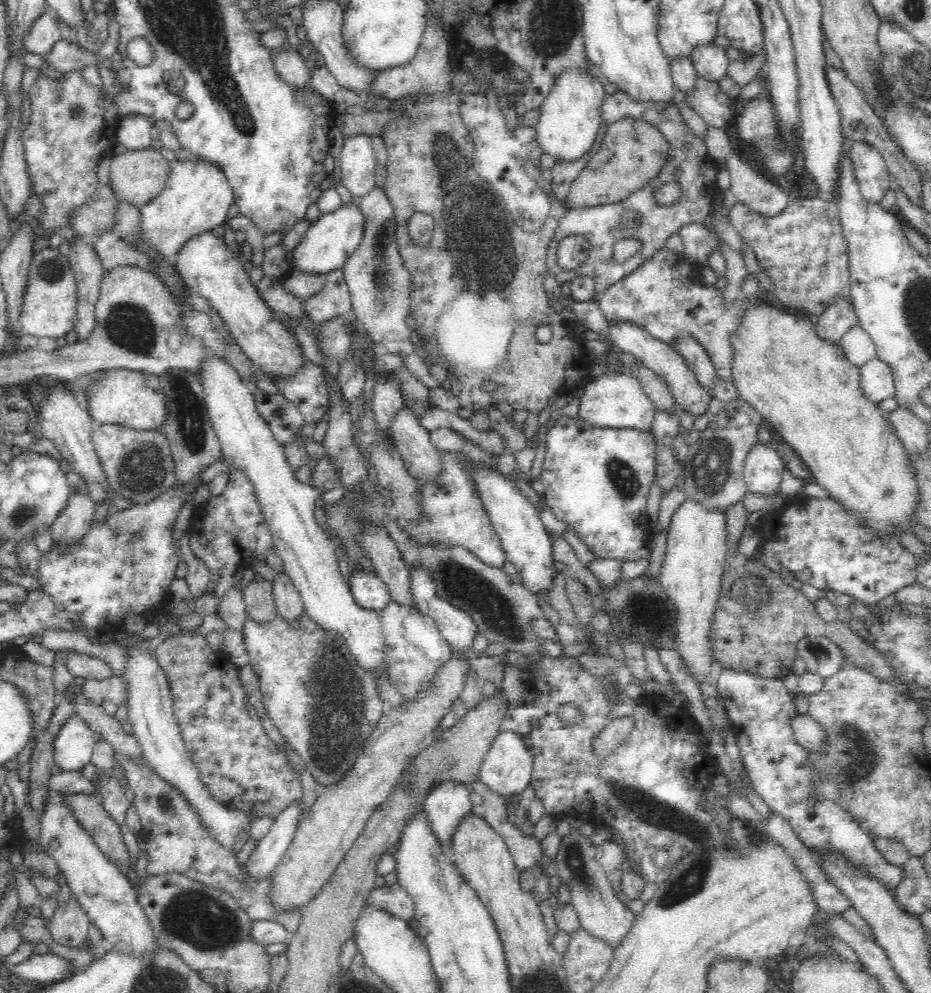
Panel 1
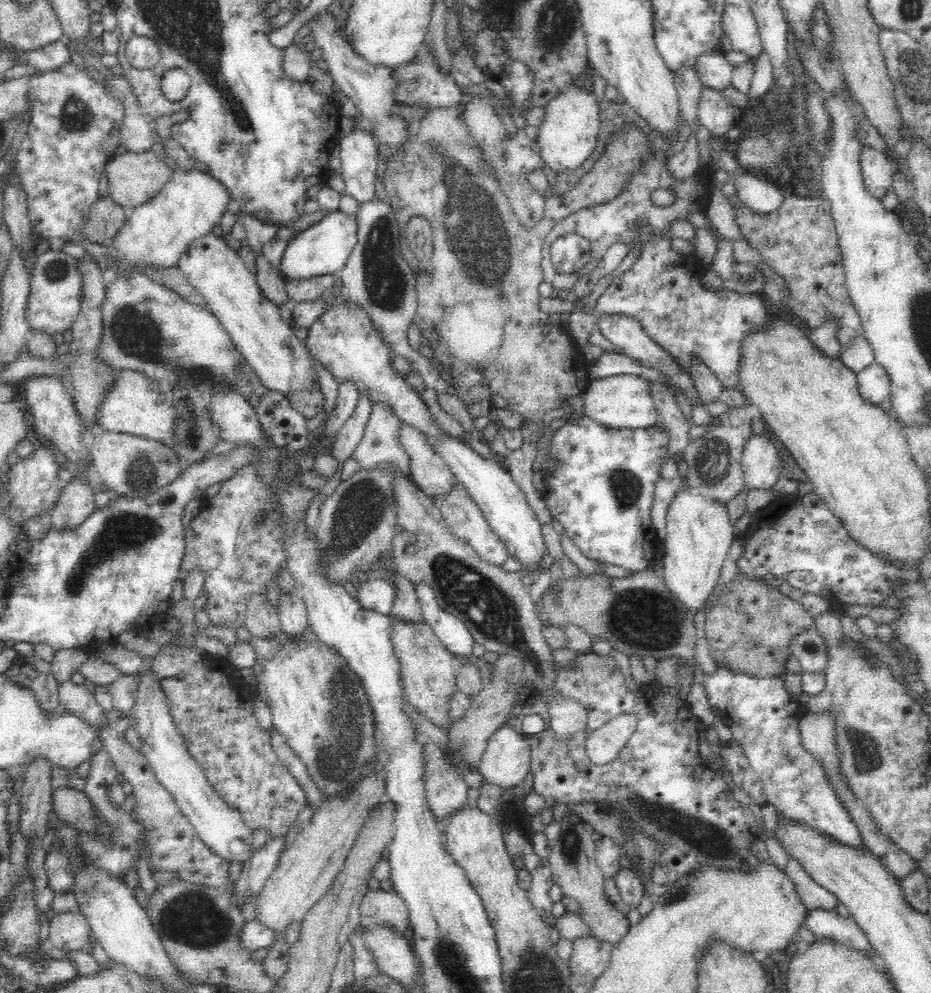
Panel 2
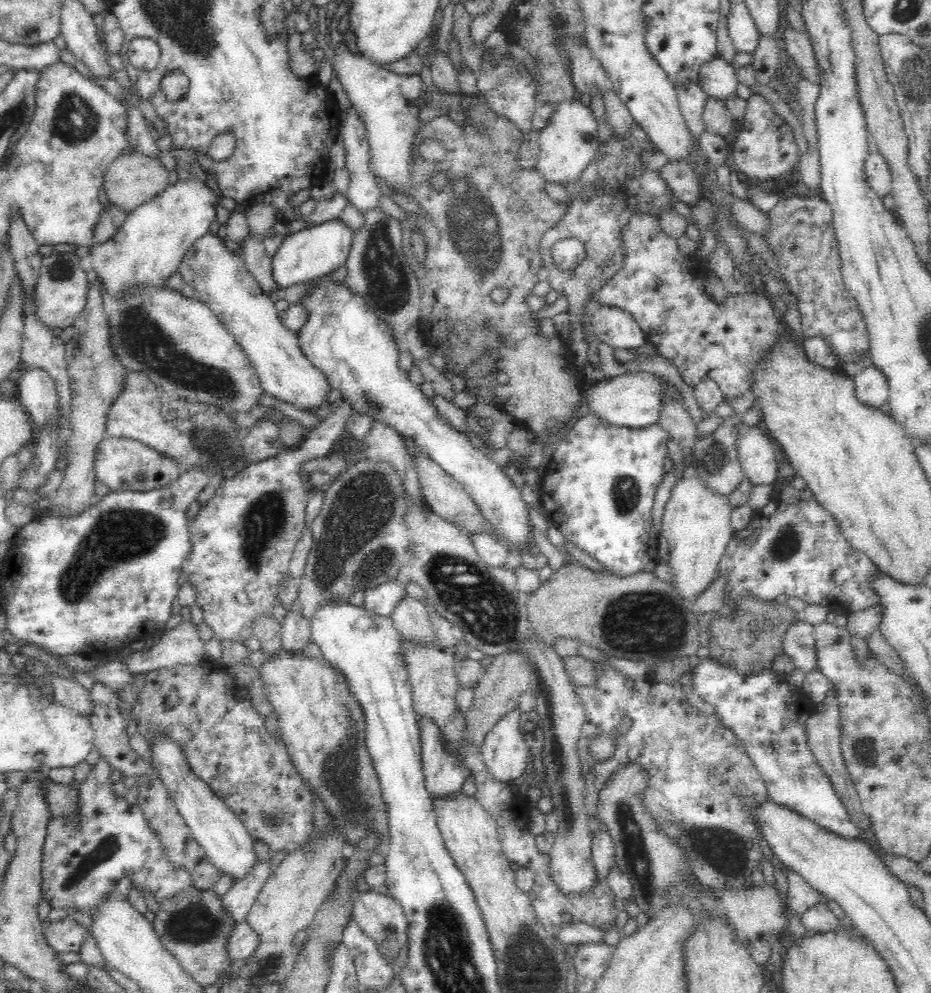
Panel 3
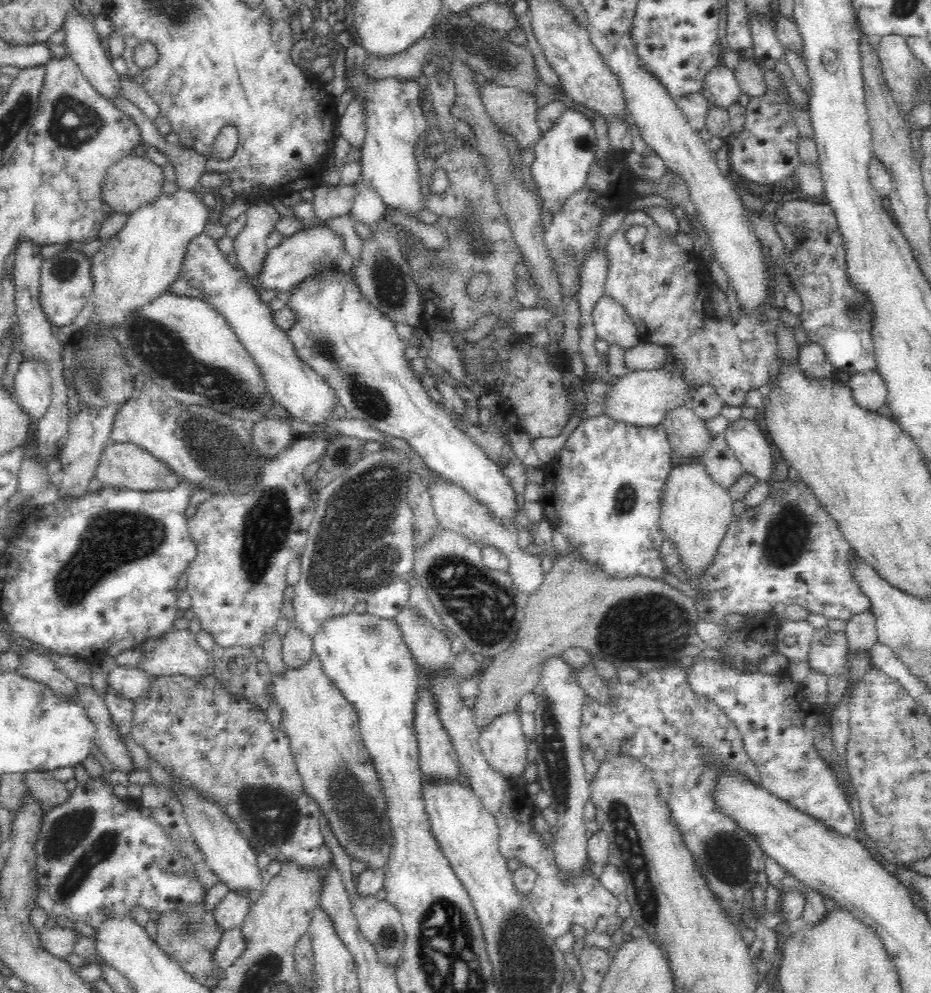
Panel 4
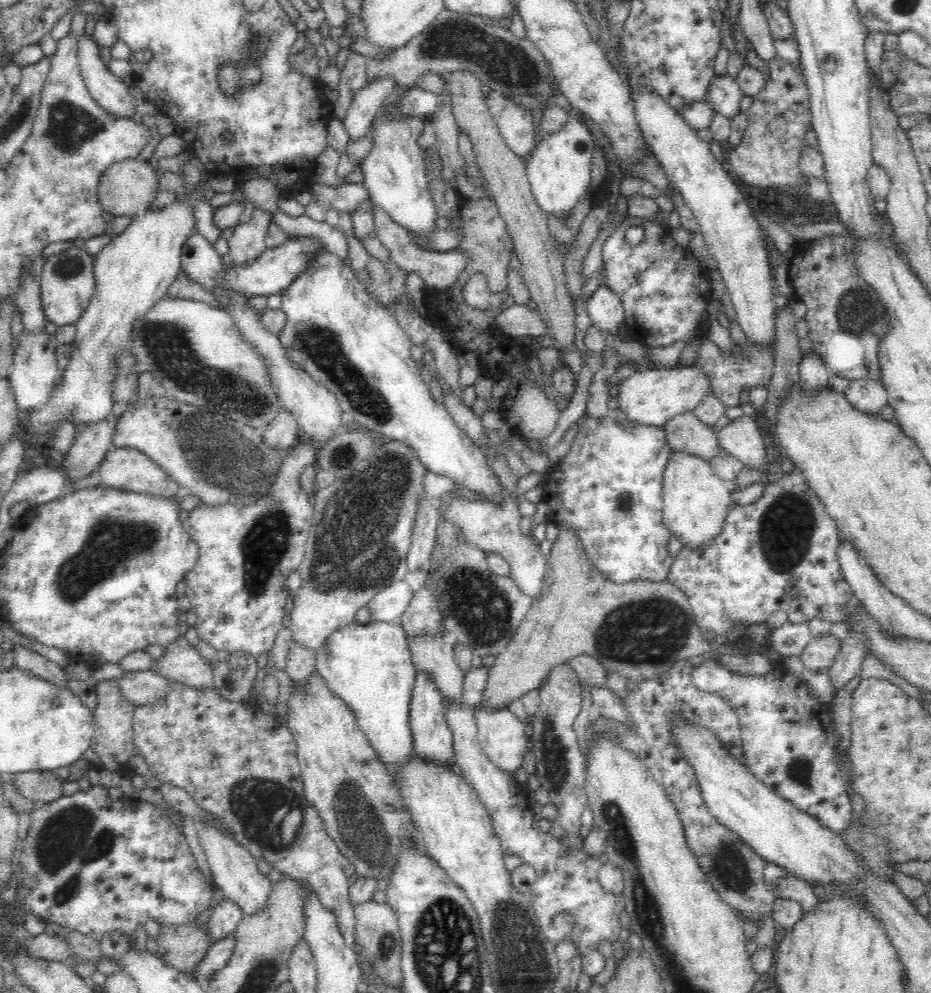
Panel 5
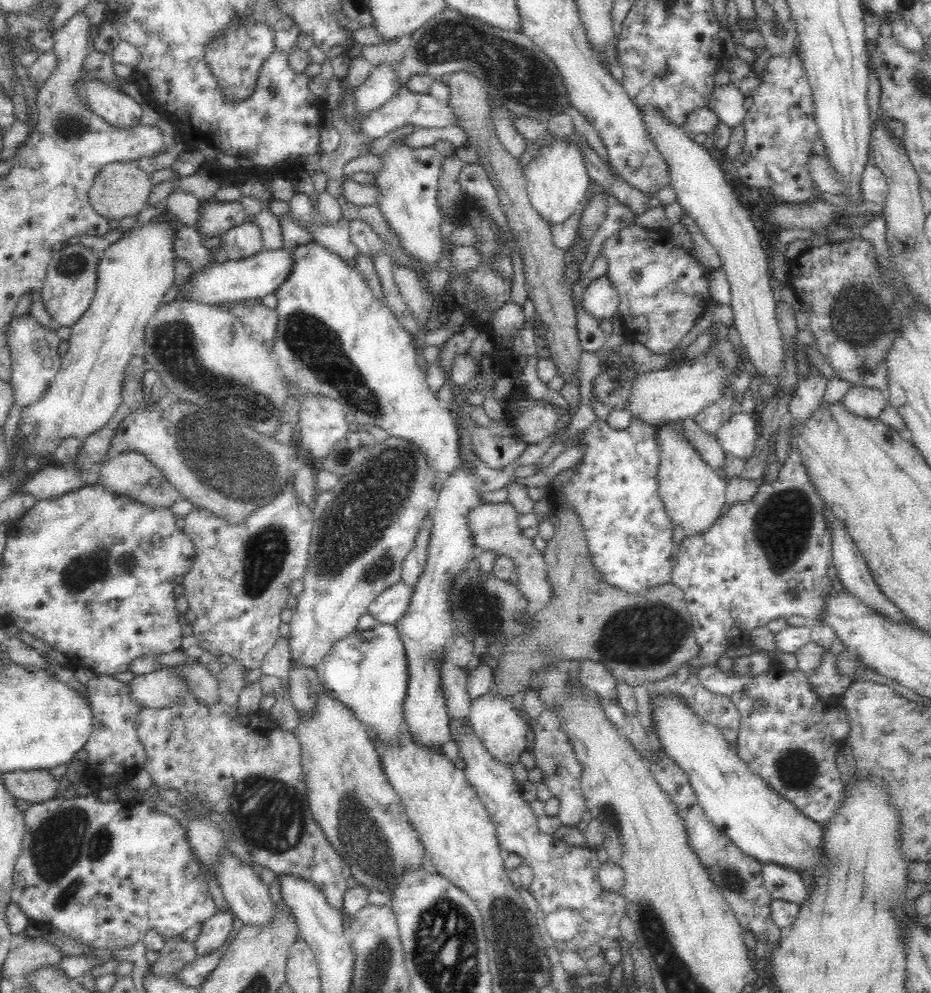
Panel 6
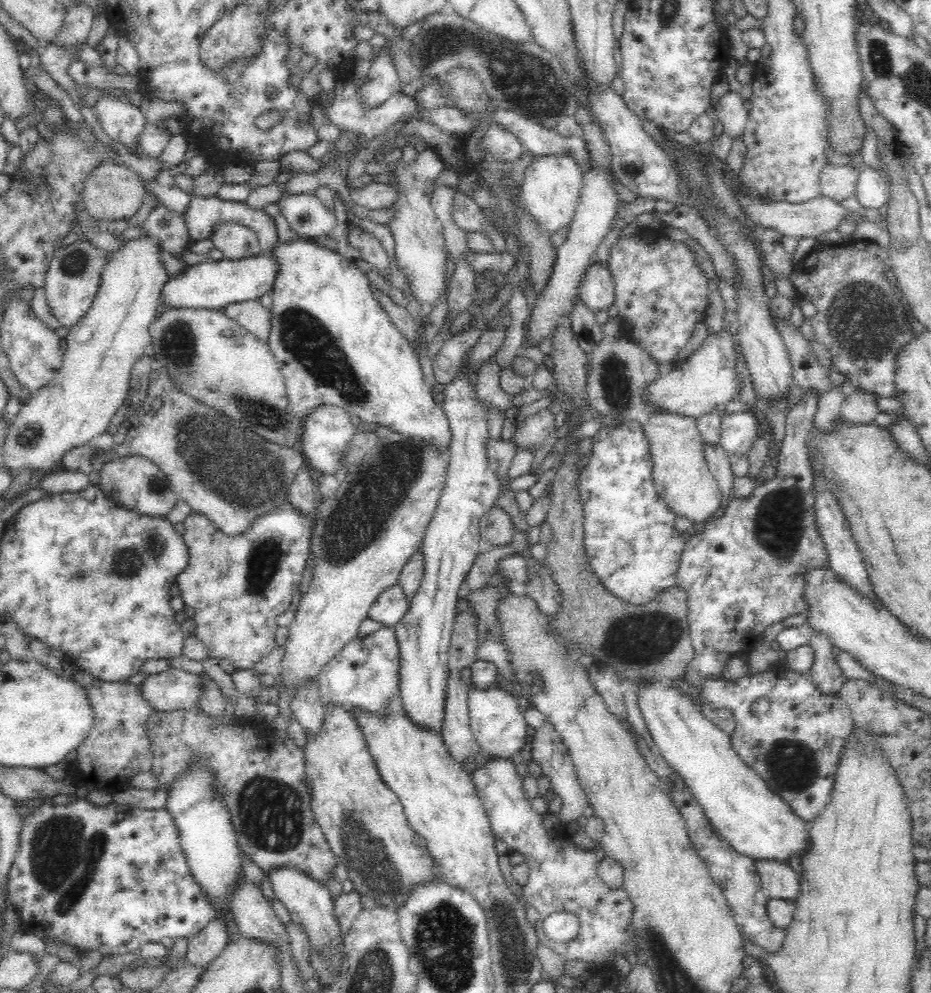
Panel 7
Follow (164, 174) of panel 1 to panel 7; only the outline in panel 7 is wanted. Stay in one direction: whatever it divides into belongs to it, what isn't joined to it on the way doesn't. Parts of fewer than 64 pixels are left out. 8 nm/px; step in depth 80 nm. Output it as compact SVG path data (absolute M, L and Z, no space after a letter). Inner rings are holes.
M123 162L102 163L90 174L86 186L82 190L82 206L88 214L102 221L125 220L138 212L146 196L144 180L132 167Z

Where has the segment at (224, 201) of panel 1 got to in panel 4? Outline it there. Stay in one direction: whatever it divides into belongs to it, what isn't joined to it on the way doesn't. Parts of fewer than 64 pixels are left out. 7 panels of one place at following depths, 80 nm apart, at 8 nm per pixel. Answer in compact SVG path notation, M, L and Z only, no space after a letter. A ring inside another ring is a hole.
M180 187L172 194L160 193L152 202L128 214L124 226L106 244L100 246L96 254L90 256L94 308L85 326L96 329L110 327L113 330L131 310L145 305L151 298L168 290L180 275L188 245L204 233L209 218L210 210L204 204L204 198L194 190L182 190Z

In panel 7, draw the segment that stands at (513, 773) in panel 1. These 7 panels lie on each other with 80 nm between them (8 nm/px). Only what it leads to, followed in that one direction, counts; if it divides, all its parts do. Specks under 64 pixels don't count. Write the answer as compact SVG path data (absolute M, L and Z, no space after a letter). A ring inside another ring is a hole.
M466 667L460 671L468 685L469 723L479 748L499 759L519 760L519 752L524 748L526 737L531 733L524 716L523 703L517 699L510 688L491 687L488 690L472 690L469 686L471 668Z

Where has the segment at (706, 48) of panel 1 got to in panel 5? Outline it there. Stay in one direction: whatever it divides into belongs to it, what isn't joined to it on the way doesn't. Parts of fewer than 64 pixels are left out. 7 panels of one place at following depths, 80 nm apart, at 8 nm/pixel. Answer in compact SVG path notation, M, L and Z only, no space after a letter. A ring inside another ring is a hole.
M728 72L724 74L713 74L709 78L708 88L705 94L705 101L712 107L713 112L720 112L730 118L740 111L740 101L743 92Z

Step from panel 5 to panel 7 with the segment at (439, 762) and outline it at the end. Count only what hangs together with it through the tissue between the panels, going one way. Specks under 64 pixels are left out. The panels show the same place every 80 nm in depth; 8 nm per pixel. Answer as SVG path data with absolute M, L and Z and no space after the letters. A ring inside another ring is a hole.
M465 373L464 375L457 375L452 382L447 384L444 390L445 398L442 402L442 409L449 416L450 429L453 431L449 464L438 497L436 512L434 512L432 520L430 520L425 530L423 542L420 546L424 551L424 572L421 583L411 596L410 606L406 614L394 626L401 651L400 707L411 724L415 724L417 728L423 728L423 730L432 734L440 735L442 734L444 716L446 716L448 650L457 614L455 606L460 595L460 589L463 589L466 574L472 568L479 552L484 549L479 540L478 518L495 505L502 484L504 482L510 483L510 480L514 480L518 476L529 474L530 466L536 458L536 450L518 450L505 477L500 479L500 475L491 470L487 463L486 453L484 453L484 442L489 437L487 429L489 406L474 399L474 389L474 384L469 381L469 376Z

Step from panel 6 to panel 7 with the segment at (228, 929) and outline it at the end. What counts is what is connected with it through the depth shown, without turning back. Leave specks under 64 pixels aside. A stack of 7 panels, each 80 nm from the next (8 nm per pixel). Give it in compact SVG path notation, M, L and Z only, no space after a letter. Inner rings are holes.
M223 918L210 920L205 928L189 939L185 961L208 968L208 964L231 941L228 928L229 926Z

